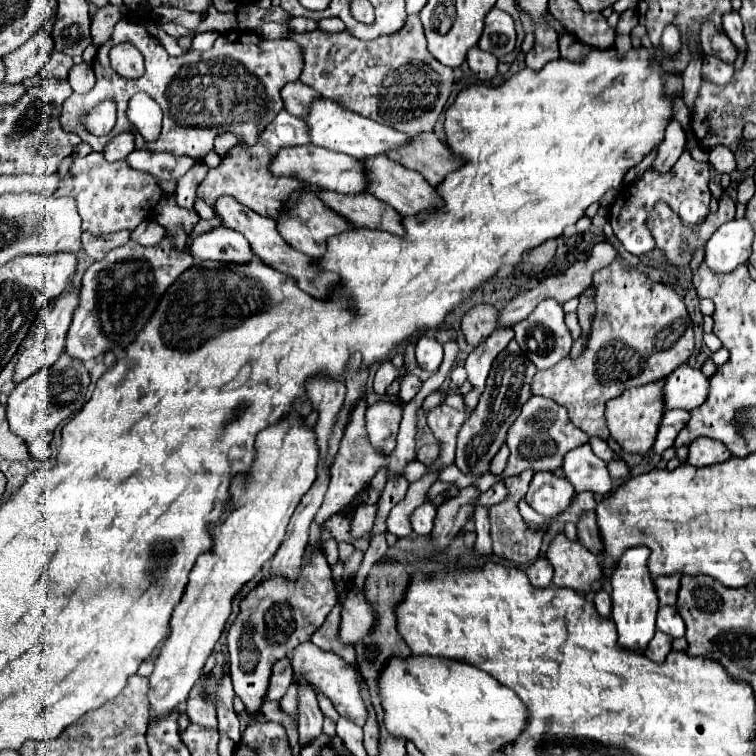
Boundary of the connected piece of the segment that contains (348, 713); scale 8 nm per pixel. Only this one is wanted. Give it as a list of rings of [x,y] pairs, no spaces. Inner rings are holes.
[[[304,642],[296,650],[292,650],[290,658],[292,658],[292,666],[294,666],[294,676],[296,678],[306,678],[314,686],[316,692],[324,692],[334,702],[334,708],[338,710],[340,716],[350,718],[356,726],[364,726],[366,724],[368,708],[366,708],[364,698],[360,694],[360,686],[362,686],[364,678],[358,674],[358,670],[352,664],[344,662],[334,652],[326,652],[326,650],[318,648],[318,646],[314,646],[312,642]]]

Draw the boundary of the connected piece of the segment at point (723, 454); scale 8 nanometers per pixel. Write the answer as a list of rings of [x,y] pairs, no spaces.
[[[696,438],[690,444],[688,462],[698,466],[698,468],[712,466],[712,464],[718,464],[718,462],[726,462],[730,458],[732,458],[730,450],[722,442],[714,440],[714,438]]]

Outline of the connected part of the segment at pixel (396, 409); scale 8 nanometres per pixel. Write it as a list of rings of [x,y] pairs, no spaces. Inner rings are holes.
[[[376,402],[366,410],[366,430],[376,452],[390,454],[396,446],[402,408],[392,402]]]

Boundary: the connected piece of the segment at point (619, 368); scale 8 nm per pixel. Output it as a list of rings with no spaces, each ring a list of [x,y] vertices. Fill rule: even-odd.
[[[616,258],[610,266],[596,270],[592,274],[592,286],[596,286],[596,314],[592,322],[594,330],[590,330],[586,350],[576,358],[572,356],[562,358],[562,362],[558,362],[550,370],[538,370],[534,374],[530,392],[534,396],[544,396],[564,406],[574,426],[578,426],[586,434],[608,440],[610,432],[604,418],[606,402],[616,398],[628,388],[644,386],[672,374],[680,364],[684,364],[692,356],[694,332],[692,332],[692,320],[686,312],[686,306],[680,300],[680,296],[674,292],[674,288],[662,282],[652,282],[646,274],[638,270],[626,270],[620,258]]]

